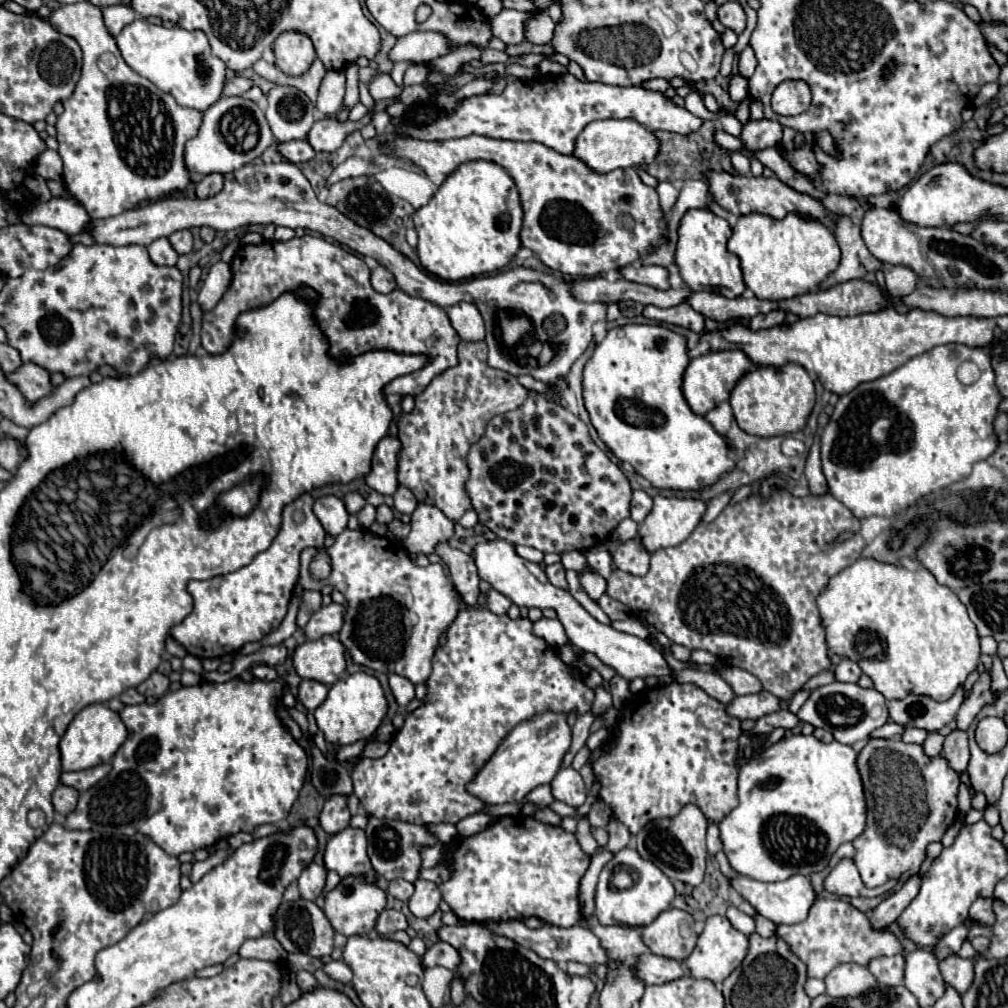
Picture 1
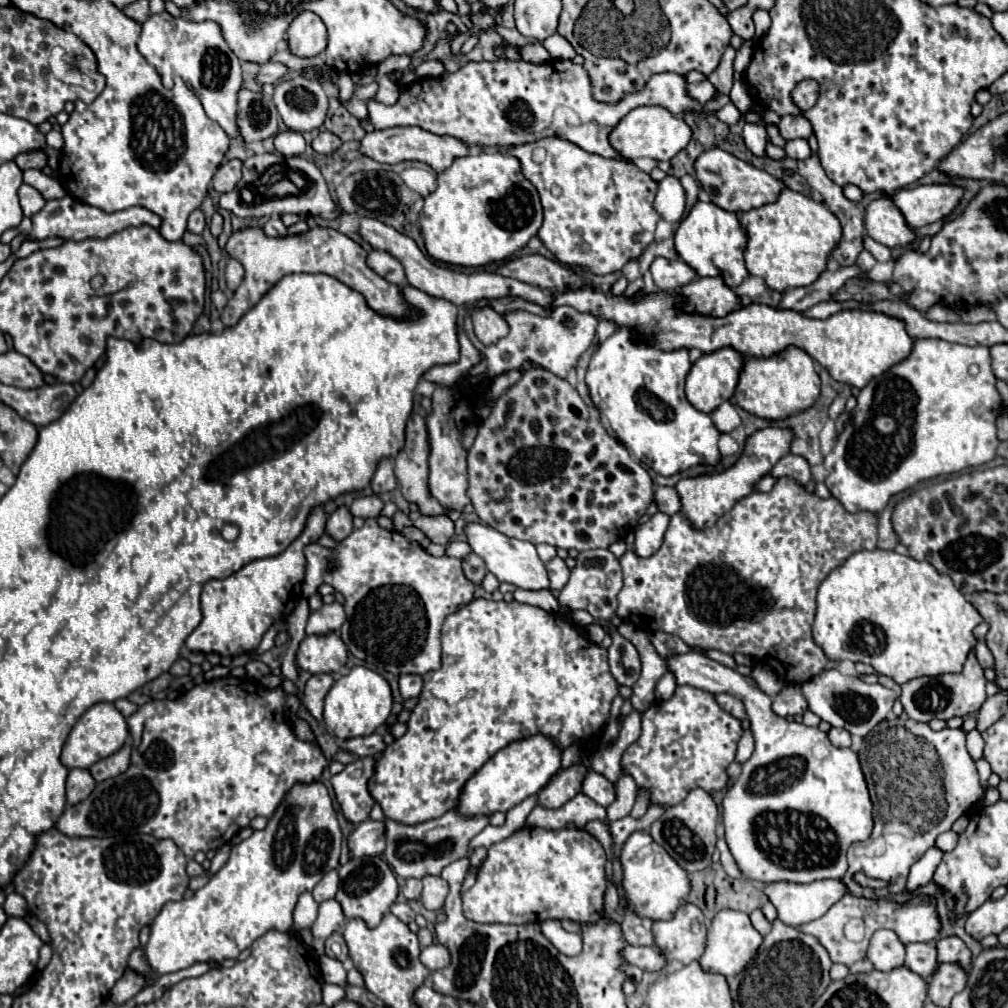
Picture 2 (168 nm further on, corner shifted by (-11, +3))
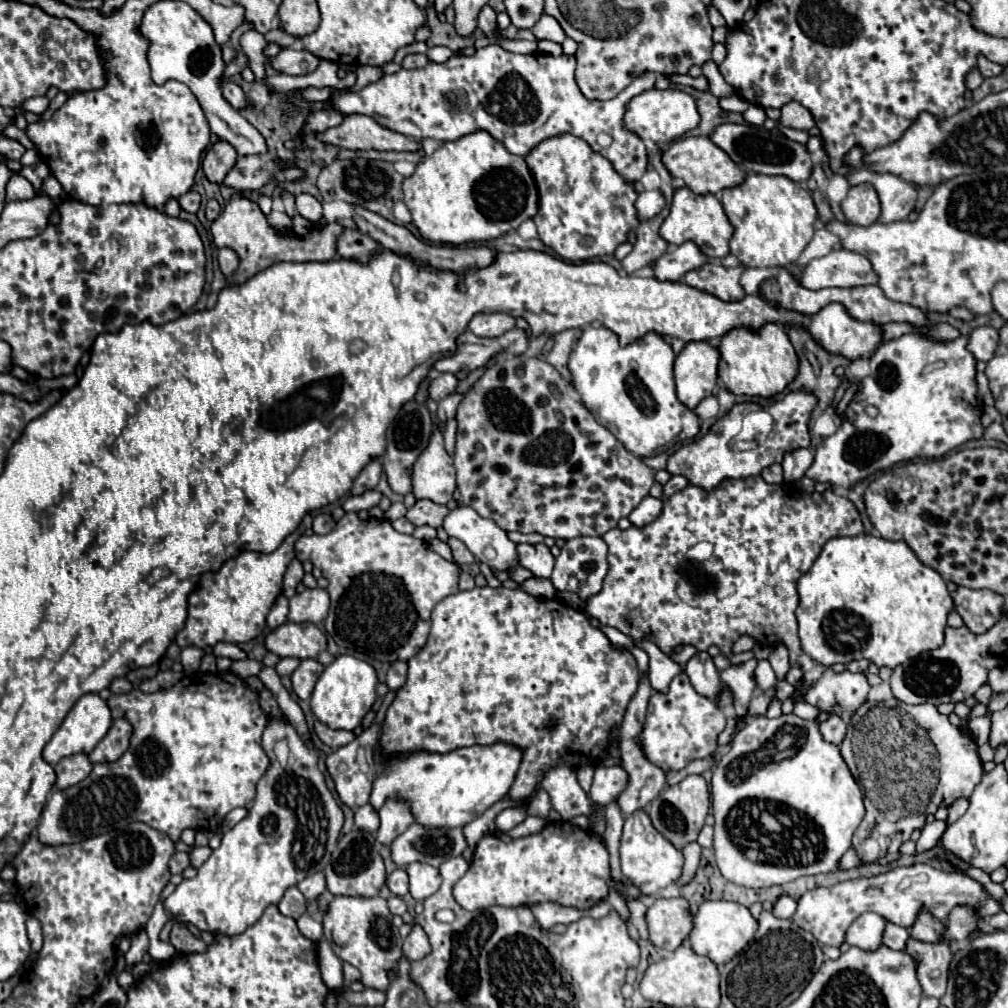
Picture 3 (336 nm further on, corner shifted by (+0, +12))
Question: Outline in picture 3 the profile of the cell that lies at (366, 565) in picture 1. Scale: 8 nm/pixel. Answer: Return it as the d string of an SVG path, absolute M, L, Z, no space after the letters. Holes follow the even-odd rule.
M345 513L341 521L337 521L335 529L327 535L303 535L295 543L295 555L299 561L311 561L315 567L323 571L323 577L329 581L331 609L325 619L327 635L339 645L351 651L359 651L377 661L409 661L423 649L431 629L431 611L433 607L457 593L461 567L453 561L443 559L429 545L413 535L405 535L393 529L393 525L385 519L367 519L361 521L357 513Z

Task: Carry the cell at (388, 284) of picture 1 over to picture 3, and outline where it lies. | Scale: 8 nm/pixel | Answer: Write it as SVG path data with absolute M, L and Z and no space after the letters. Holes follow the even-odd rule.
M343 229L343 233L337 237L337 257L367 263L369 257L377 251L379 243L371 241L371 237L367 237L359 229Z

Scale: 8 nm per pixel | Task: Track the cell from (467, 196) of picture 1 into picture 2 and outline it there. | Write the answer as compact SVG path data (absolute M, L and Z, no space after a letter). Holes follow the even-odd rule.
M486 150L456 158L450 168L438 174L438 188L424 198L420 226L426 252L434 260L454 266L478 268L488 266L492 262L504 262L514 252L522 250L542 226L542 206L538 200L538 192L522 176L520 162L514 156L506 156L498 150Z

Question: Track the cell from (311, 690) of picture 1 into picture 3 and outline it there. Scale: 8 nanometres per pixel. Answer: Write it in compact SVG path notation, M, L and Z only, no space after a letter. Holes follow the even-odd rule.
M303 659L301 665L293 671L291 681L293 681L293 691L297 693L299 699L309 699L315 687L315 681L323 673L323 665L317 659Z

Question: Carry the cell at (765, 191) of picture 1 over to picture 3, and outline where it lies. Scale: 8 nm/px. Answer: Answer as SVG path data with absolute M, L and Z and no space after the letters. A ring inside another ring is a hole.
M683 137L673 141L661 155L663 165L673 177L679 177L685 181L685 185L693 193L713 193L719 195L723 189L739 185L745 179L745 173L739 171L739 167L719 149L709 137Z

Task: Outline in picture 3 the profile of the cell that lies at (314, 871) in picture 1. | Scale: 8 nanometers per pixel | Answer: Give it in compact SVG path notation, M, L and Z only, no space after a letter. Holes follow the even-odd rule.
M313 873L313 875L305 877L303 881L297 883L297 887L299 887L299 891L301 891L307 899L317 899L317 897L323 895L323 891L327 889L323 873Z

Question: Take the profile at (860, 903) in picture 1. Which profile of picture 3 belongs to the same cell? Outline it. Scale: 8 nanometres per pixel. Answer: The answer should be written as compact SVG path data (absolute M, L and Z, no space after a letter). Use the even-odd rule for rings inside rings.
M891 699L889 703L865 701L853 715L841 743L841 755L863 789L867 815L855 833L855 849L861 853L863 861L871 863L889 863L897 859L899 845L907 841L915 829L923 829L927 815L933 815L941 805L949 807L959 797L969 797L983 775L983 763L971 733L951 725L947 715L941 715L933 703L907 705L897 699Z

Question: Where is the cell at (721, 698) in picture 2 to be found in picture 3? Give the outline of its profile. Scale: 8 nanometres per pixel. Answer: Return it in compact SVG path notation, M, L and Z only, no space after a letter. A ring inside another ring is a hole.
M697 651L685 665L685 675L689 677L691 685L695 687L697 693L715 699L719 691L723 689L719 671L713 665L713 659L707 651Z

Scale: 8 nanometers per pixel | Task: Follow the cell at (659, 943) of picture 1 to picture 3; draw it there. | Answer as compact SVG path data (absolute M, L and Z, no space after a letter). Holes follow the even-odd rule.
M683 897L655 899L647 909L651 943L661 951L675 951L693 927L689 903Z

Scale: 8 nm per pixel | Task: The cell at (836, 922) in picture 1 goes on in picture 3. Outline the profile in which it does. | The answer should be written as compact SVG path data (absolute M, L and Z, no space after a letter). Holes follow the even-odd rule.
M915 863L911 867L897 867L873 877L841 881L829 889L813 889L799 899L793 921L801 929L813 933L821 945L839 947L845 941L847 925L851 925L851 921L859 917L859 913L873 911L887 921L907 929L915 923L915 913L919 913L919 905L931 909L931 913L935 913L935 917L939 917L941 921L947 921L947 913L955 905L975 905L975 909L979 909L983 917L999 911L999 905L991 897L985 897L985 889L967 875L947 873L933 867L931 863Z

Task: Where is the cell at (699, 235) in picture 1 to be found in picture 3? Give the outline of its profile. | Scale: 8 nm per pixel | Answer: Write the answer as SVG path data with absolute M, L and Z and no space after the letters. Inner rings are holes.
M681 187L673 195L671 211L667 219L663 221L659 235L673 245L681 245L685 241L695 241L703 251L709 253L713 259L721 259L729 253L729 239L733 235L733 225L727 221L727 215L723 213L723 207L719 199L713 193L707 195L697 195L687 187Z

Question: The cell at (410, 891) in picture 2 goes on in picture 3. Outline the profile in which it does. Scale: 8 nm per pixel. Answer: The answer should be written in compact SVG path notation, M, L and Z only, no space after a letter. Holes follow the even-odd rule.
M395 869L389 877L387 877L387 883L385 883L387 887L389 887L389 891L393 893L393 895L405 895L405 893L409 893L409 875L407 875L407 871L405 869Z

